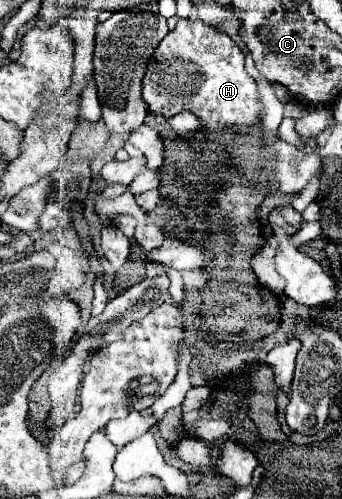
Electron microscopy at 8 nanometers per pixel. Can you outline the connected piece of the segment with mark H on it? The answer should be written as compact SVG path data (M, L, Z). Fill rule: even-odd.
M181 18L177 22L177 28L171 30L157 46L147 66L147 72L143 76L143 100L149 104L151 112L169 118L183 110L189 110L203 122L203 126L211 130L225 130L225 128L241 130L257 124L263 114L257 84L243 70L243 52L239 50L239 46L215 26L209 26L201 20L189 20L189 18Z

